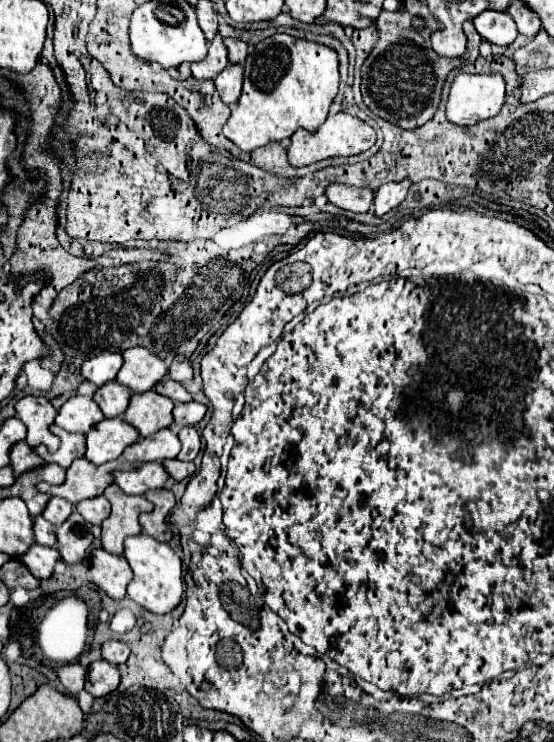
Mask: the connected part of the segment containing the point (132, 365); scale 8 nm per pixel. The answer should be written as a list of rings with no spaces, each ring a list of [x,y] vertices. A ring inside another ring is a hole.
[[[141,346],[127,348],[123,352],[123,358],[125,364],[117,374],[117,380],[135,394],[153,390],[153,386],[161,382],[169,372],[167,364],[159,356]]]

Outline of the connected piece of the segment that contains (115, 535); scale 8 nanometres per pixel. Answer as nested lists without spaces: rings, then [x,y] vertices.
[[[111,484],[103,496],[111,502],[111,514],[101,524],[103,548],[111,554],[123,554],[123,540],[141,532],[139,514],[151,512],[153,504],[145,496],[125,494],[117,484]]]

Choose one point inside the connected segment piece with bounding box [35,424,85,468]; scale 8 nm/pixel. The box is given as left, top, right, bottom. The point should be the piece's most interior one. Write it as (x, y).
(72, 446)

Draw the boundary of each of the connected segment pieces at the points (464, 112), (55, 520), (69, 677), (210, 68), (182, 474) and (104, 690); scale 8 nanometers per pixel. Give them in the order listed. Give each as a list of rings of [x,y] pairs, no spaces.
[[[457,74],[445,104],[445,118],[457,126],[473,126],[493,118],[505,102],[501,74]]]
[[[51,498],[47,508],[43,510],[43,518],[49,520],[51,524],[55,524],[55,526],[65,522],[71,514],[73,514],[73,504],[67,502],[65,498]]]
[[[79,662],[73,664],[65,664],[57,670],[57,676],[61,680],[61,684],[67,688],[67,692],[77,694],[83,690],[85,686],[85,676],[87,676],[87,668],[81,666]]]
[[[217,34],[213,42],[209,44],[209,54],[205,60],[191,64],[191,76],[197,80],[211,80],[215,78],[225,66],[229,64],[227,60],[227,48],[223,44],[223,38]]]
[[[165,460],[163,462],[165,470],[173,480],[183,480],[195,474],[195,464],[193,462],[181,462],[181,460]]]
[[[99,660],[99,662],[93,662],[89,666],[89,676],[87,676],[87,692],[91,692],[93,696],[107,696],[109,692],[113,692],[117,686],[119,686],[119,670],[117,666],[105,662],[105,660]]]

